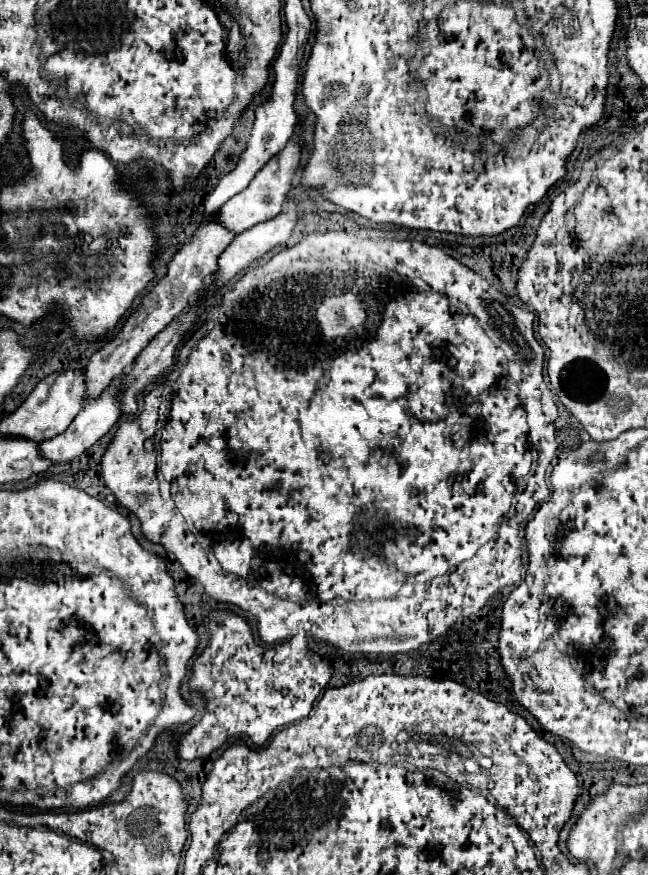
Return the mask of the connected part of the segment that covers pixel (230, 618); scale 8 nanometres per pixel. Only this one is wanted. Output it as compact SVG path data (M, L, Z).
M230 612L208 614L204 628L210 634L210 642L194 662L190 688L204 692L208 712L178 738L180 758L208 758L210 752L238 736L248 736L254 744L264 744L276 728L310 714L314 700L330 680L330 668L326 658L308 650L306 634L298 634L284 644L258 644L248 622Z

